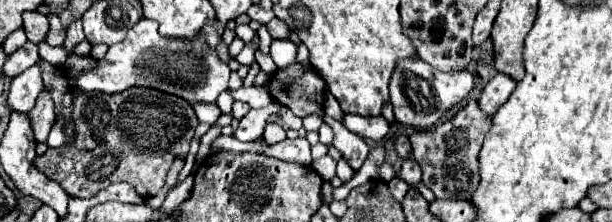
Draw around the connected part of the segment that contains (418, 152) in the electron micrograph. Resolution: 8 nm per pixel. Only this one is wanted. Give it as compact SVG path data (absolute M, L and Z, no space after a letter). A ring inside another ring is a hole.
M471 98L467 106L463 106L451 120L433 126L431 130L421 130L411 136L413 158L423 170L423 184L437 196L447 200L469 200L473 190L477 190L477 182L481 180L479 170L479 150L483 146L483 138L489 132L493 116L485 118L481 114L479 100Z

